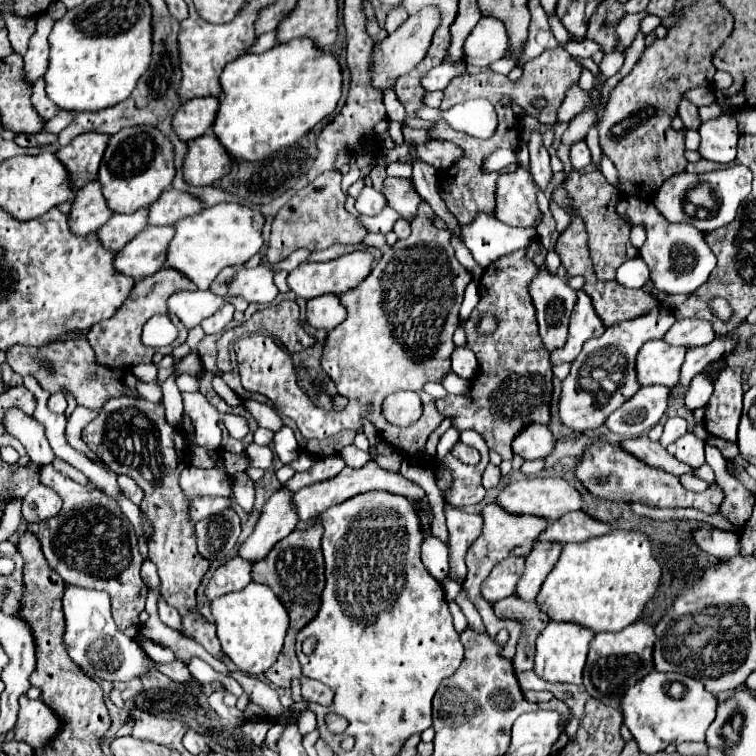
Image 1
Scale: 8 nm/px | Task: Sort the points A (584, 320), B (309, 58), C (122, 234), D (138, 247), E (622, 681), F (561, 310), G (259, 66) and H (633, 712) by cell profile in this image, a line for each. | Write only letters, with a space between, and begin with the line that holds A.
A
B G
C
D
E
F
H

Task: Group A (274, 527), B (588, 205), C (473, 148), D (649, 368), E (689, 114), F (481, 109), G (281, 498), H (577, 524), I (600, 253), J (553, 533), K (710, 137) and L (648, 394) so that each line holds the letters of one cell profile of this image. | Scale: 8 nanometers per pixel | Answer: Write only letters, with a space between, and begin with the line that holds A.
A G
B I
C
D
E
F
H J
K
L

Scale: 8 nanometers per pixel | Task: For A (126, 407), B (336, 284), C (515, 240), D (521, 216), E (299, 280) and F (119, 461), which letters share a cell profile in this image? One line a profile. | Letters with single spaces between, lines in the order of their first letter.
A F
B E
C
D

